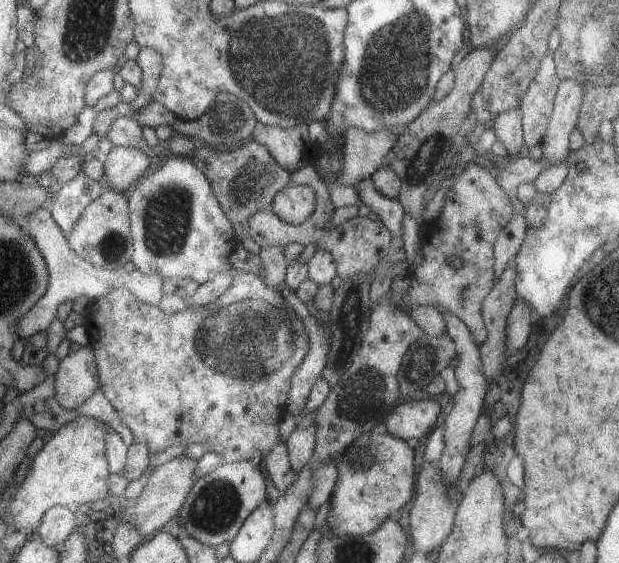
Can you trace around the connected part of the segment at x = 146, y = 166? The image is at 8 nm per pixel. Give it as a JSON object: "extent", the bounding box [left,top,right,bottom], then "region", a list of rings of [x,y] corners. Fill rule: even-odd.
{"extent":[102,147,154,193],"region":[[[112,147],[106,155],[102,155],[102,165],[102,177],[110,183],[110,189],[120,193],[128,193],[130,187],[154,167],[150,151],[146,153],[134,147]]]}

